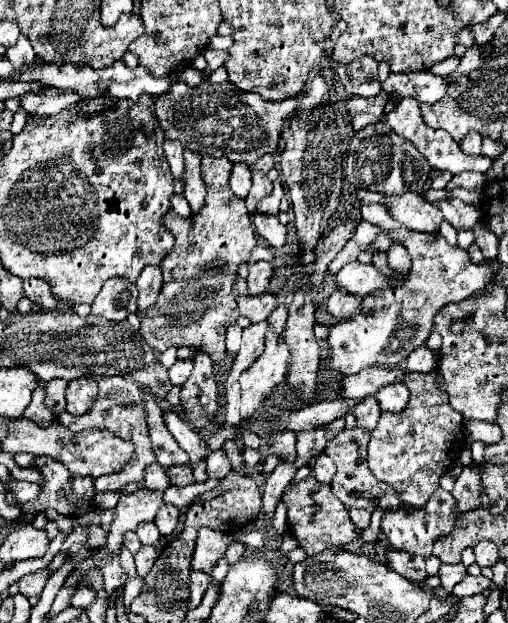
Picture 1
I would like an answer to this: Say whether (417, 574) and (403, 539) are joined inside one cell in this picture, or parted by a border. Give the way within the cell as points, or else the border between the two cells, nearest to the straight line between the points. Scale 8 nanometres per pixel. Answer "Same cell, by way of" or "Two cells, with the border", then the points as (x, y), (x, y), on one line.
Two cells, with the border (388, 546), (405, 552), (409, 552), (409, 554), (423, 556), (423, 558), (426, 559)

